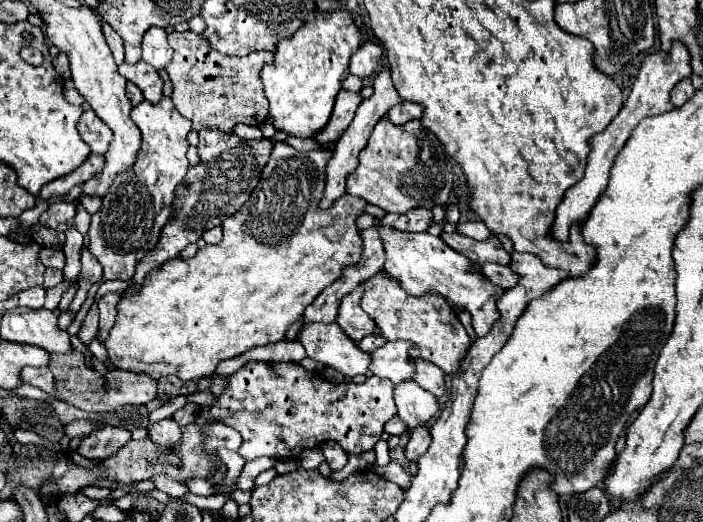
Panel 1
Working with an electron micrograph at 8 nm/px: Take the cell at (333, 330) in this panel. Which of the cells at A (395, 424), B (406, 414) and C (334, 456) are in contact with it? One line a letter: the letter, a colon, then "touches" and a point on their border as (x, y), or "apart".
A: apart
B: apart
C: apart

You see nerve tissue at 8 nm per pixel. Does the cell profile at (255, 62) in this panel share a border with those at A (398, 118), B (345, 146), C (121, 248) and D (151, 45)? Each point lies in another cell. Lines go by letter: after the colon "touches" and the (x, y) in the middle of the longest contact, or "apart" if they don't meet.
A: apart
B: apart
C: touches (181, 114)
D: touches (172, 51)

